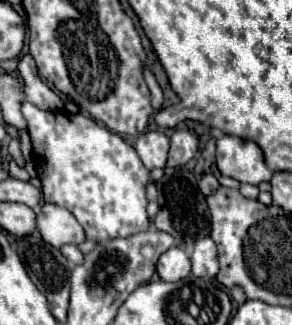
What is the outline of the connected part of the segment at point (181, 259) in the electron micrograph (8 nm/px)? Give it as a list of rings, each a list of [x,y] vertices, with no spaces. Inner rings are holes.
[[[173,246],[165,254],[161,254],[161,258],[157,262],[157,274],[165,282],[183,280],[185,276],[189,276],[189,272],[191,272],[189,256],[181,248],[177,248],[177,246]]]

